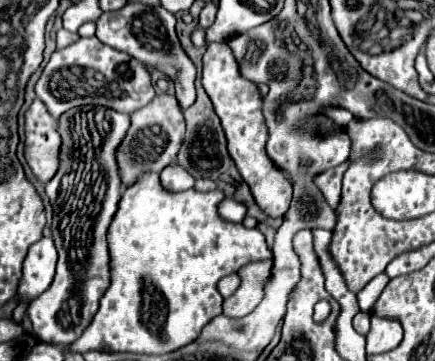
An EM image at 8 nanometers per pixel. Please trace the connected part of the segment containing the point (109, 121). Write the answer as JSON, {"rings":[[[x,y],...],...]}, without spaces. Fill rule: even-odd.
{"rings":[[[80,106],[60,118],[60,170],[46,184],[54,208],[52,238],[58,250],[56,276],[50,288],[28,306],[36,336],[44,342],[72,344],[92,322],[98,302],[110,284],[106,232],[118,208],[122,180],[114,152],[130,128],[130,116],[106,106]]]}

